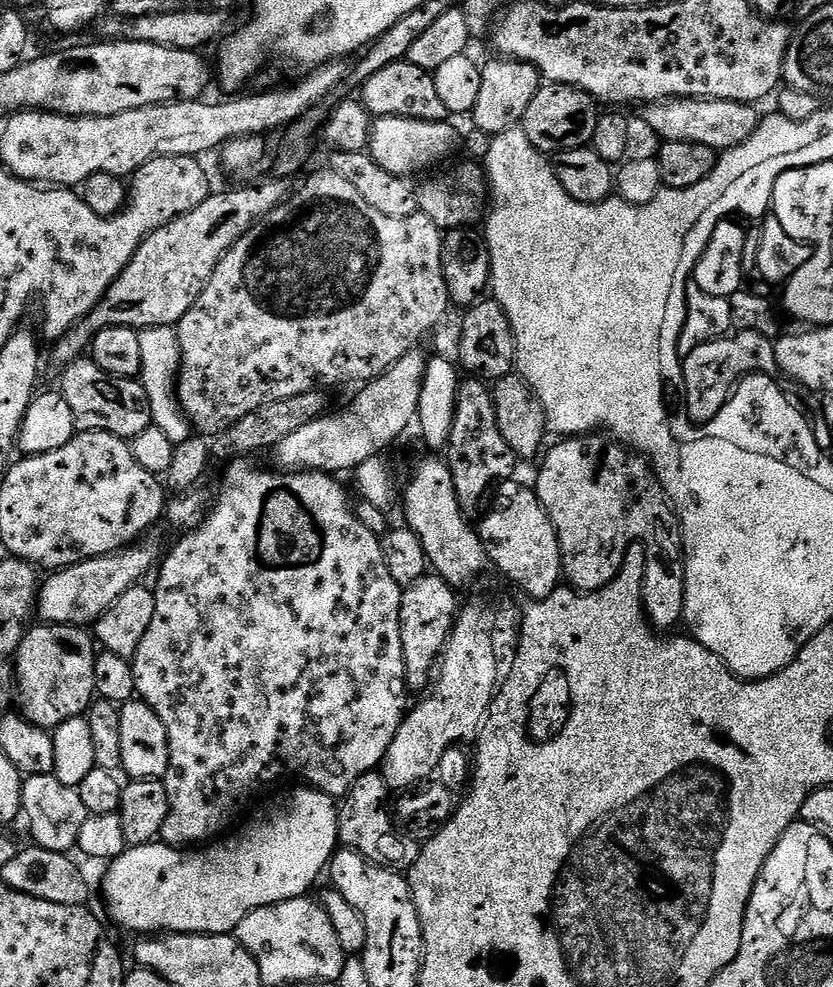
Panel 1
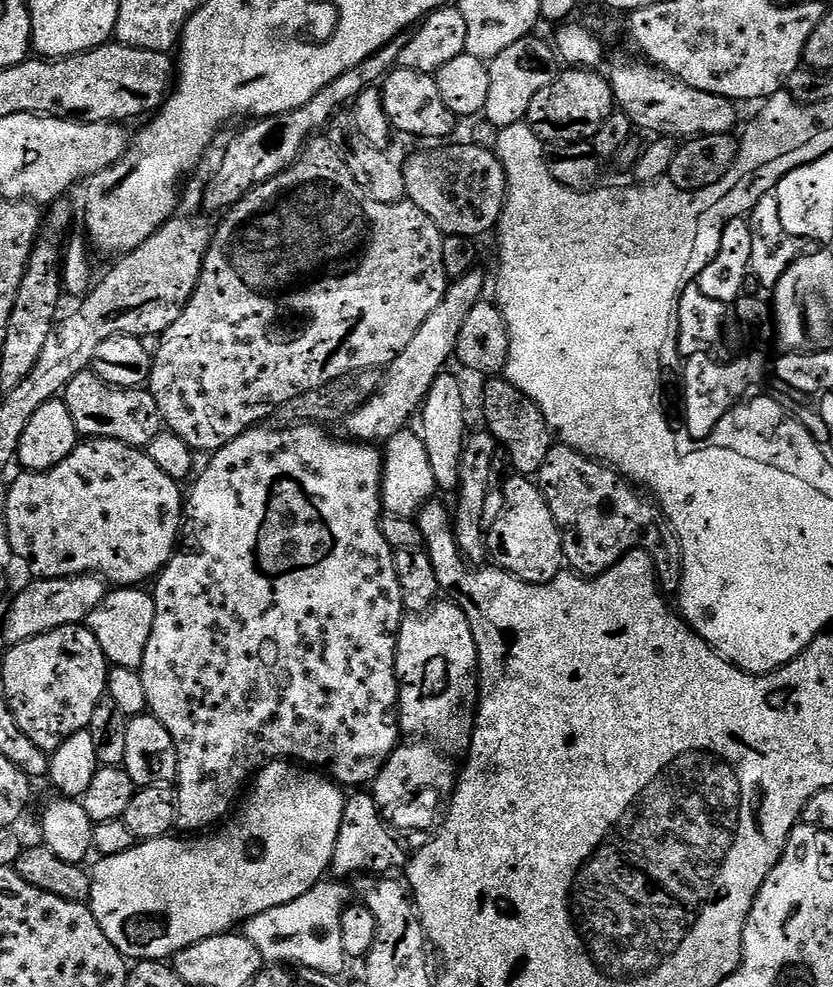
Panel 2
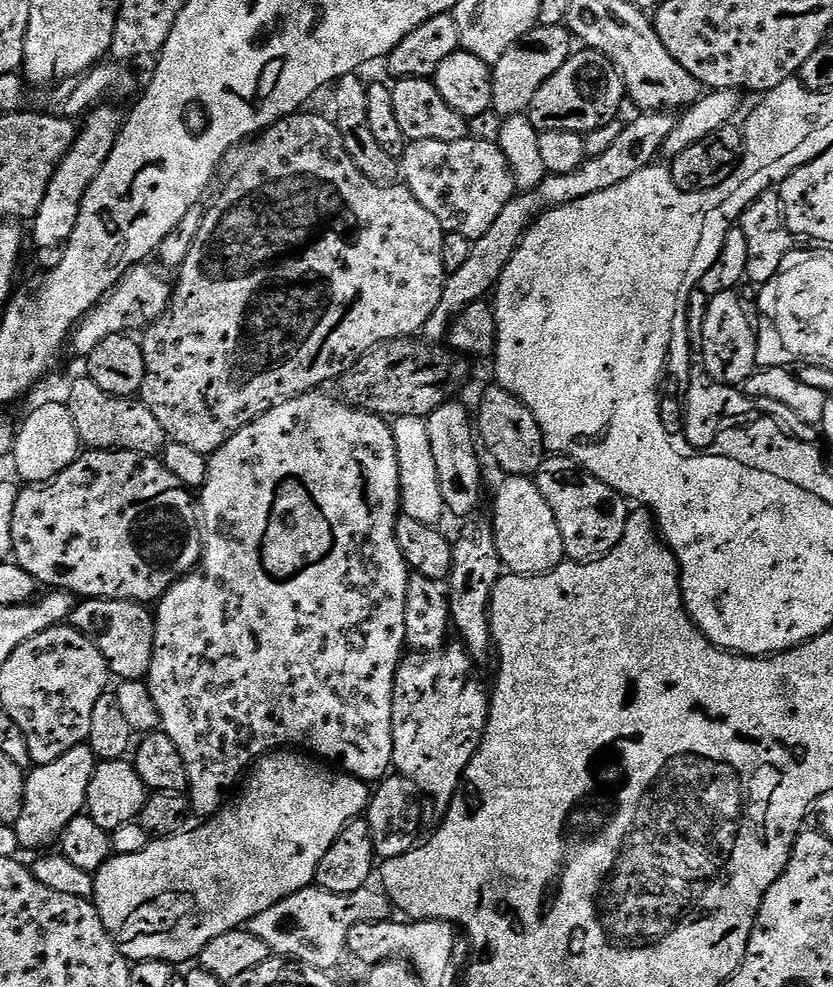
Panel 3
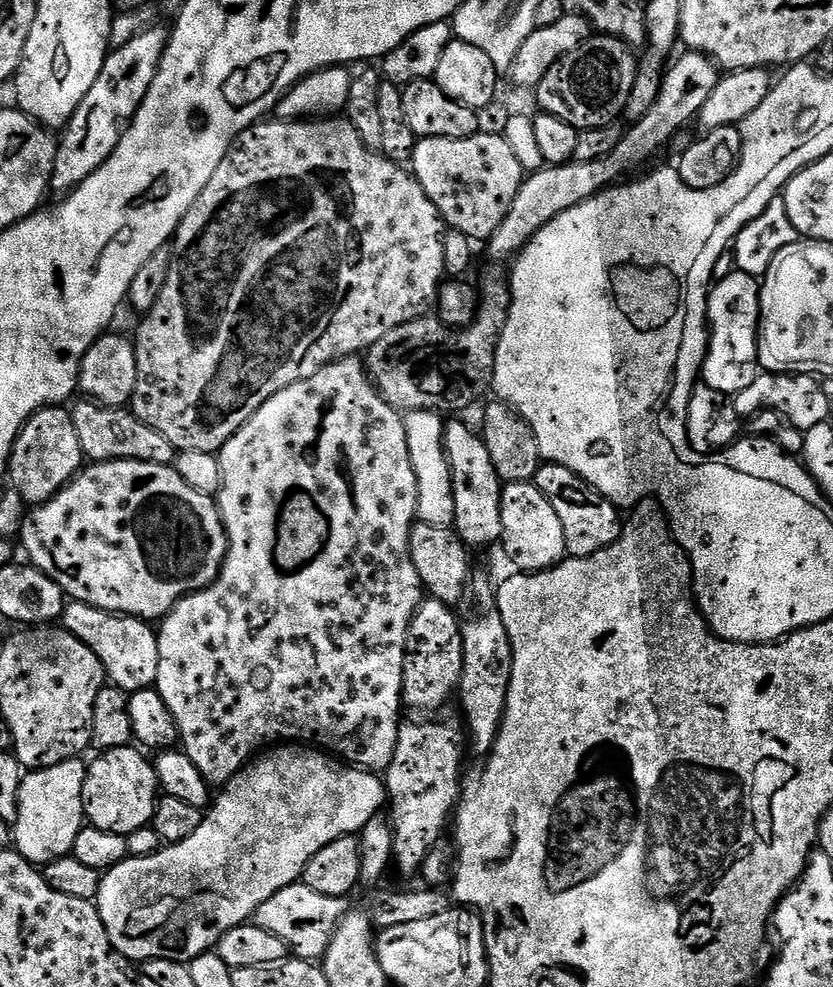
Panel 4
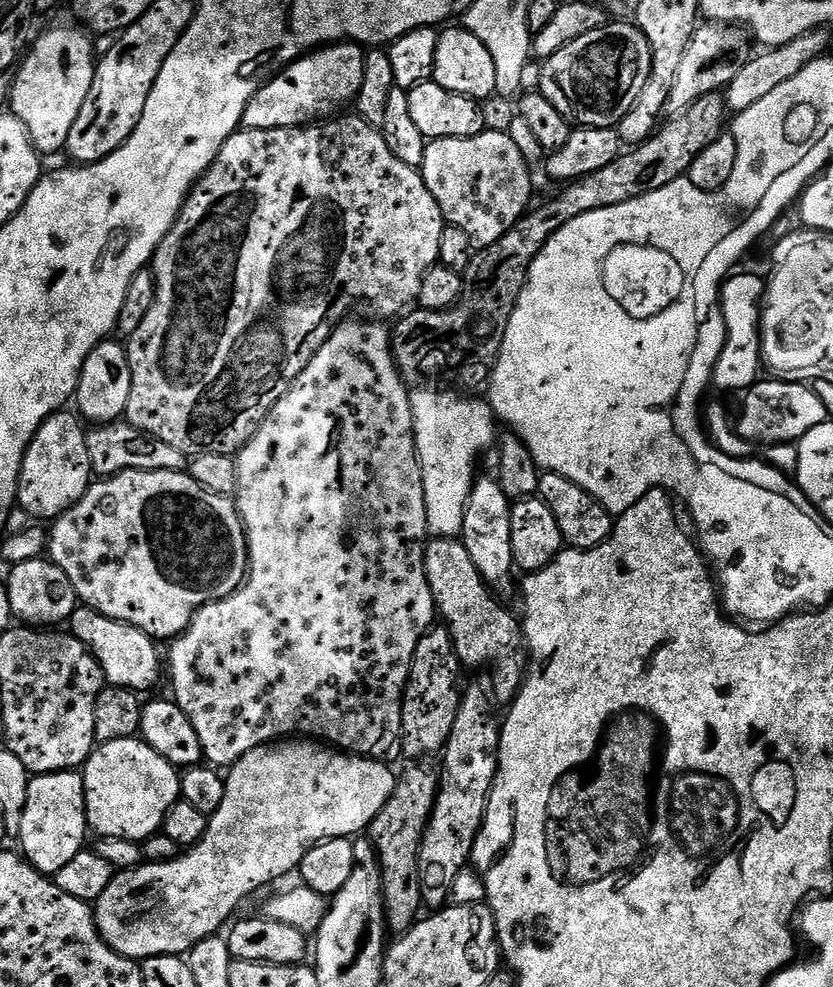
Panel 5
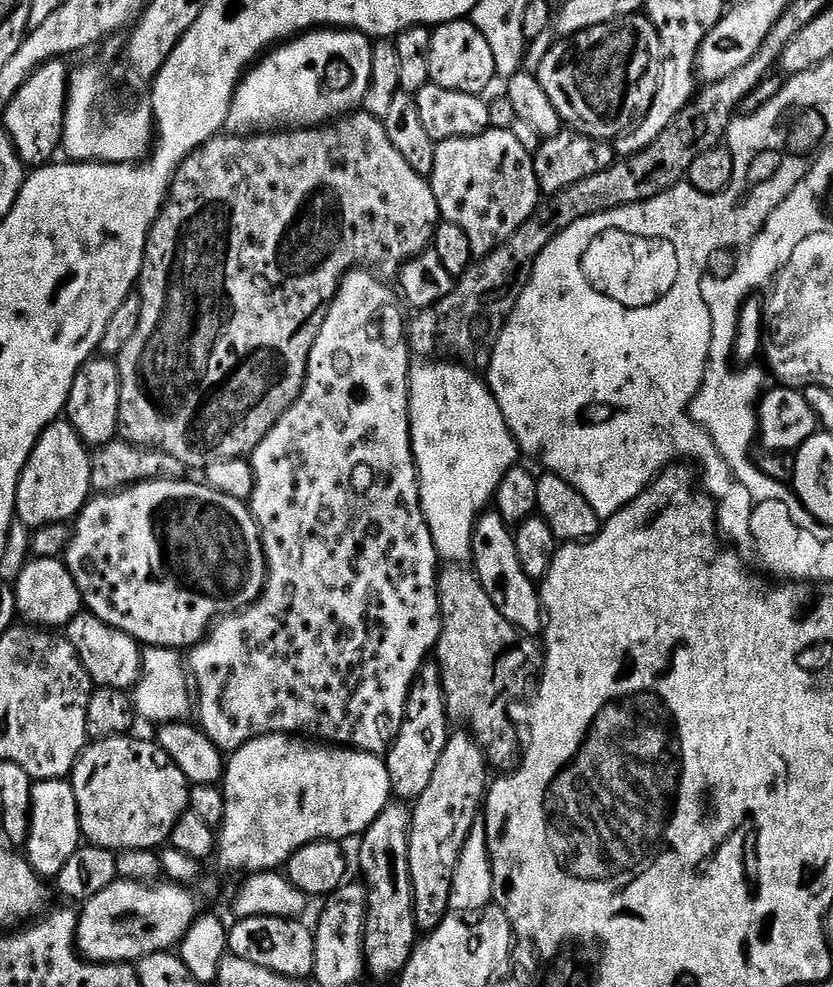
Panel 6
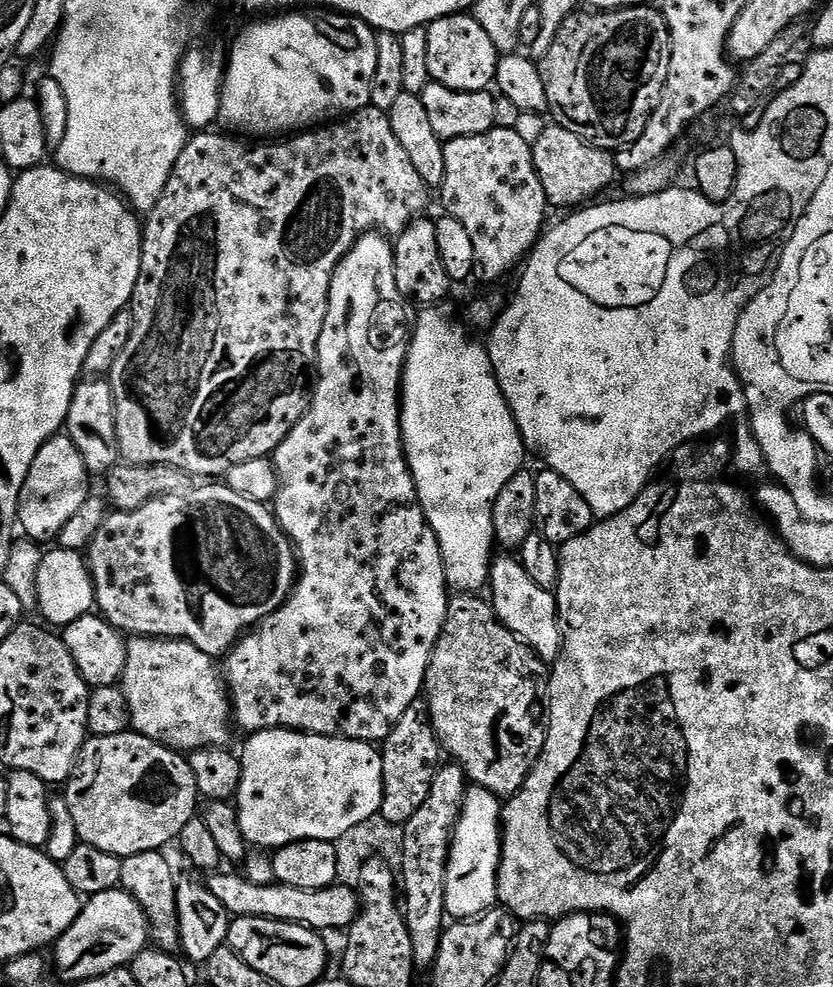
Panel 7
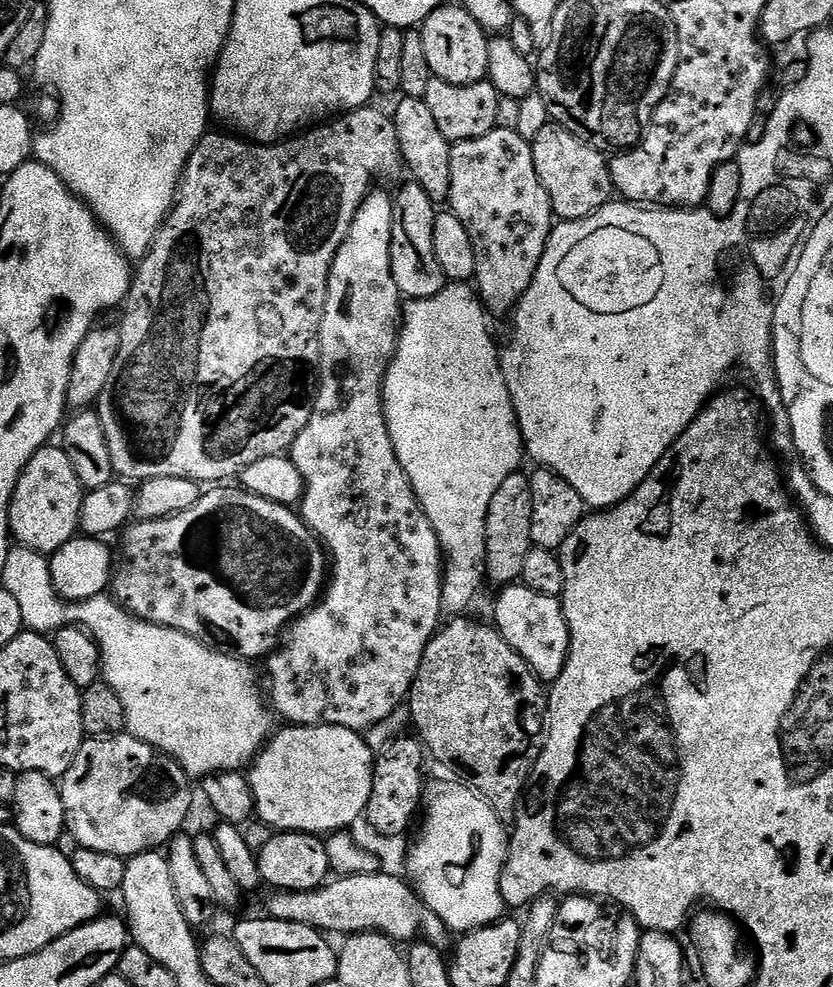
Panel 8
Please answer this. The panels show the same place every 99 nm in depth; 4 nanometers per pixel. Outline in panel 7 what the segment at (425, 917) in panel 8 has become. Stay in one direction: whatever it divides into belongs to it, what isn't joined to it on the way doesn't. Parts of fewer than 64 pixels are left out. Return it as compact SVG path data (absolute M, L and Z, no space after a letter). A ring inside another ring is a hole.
M217 870L207 877L206 883L210 894L222 902L229 917L249 916L250 918L270 918L278 922L291 924L305 924L321 934L329 934L335 928L346 930L356 921L356 914L360 911L360 901L355 887L344 882L337 882L331 888L318 890L298 890L298 886L270 883L268 885L254 885L243 874L235 876L232 872Z

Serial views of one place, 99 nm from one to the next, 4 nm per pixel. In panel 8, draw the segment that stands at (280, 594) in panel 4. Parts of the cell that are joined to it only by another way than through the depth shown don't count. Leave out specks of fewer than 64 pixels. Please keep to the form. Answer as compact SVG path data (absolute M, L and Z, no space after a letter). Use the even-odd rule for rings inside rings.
M373 190L362 202L362 206L358 210L358 214L354 214L354 222L350 222L350 230L346 234L346 238L342 242L342 246L338 250L338 254L332 263L330 270L330 278L328 279L328 289L326 290L326 306L322 314L322 326L320 327L320 371L318 373L318 387L316 390L316 400L312 404L312 413L310 414L310 422L306 422L306 426L302 430L302 434L298 434L298 438L294 438L290 449L290 459L294 462L294 466L298 466L298 474L302 474L304 479L304 498L298 505L299 515L303 516L304 523L314 535L320 539L320 543L324 545L324 551L330 557L330 579L327 581L326 587L319 601L312 605L303 616L296 617L291 624L288 625L282 636L282 643L277 647L276 651L271 656L267 657L266 663L263 665L264 672L268 675L268 684L266 680L266 700L270 705L273 713L277 717L280 716L292 726L311 726L313 724L325 724L326 726L346 726L350 730L364 734L368 729L374 727L376 723L382 722L390 717L395 711L402 708L402 705L408 699L408 691L412 688L414 678L418 674L418 666L422 662L422 654L426 650L426 646L436 635L442 624L440 607L442 606L442 586L444 585L444 570L442 567L442 549L438 542L438 534L434 530L434 526L430 522L430 518L426 518L426 514L422 510L422 506L418 502L416 492L412 488L411 482L408 481L406 470L402 470L402 466L398 462L398 454L394 450L394 442L388 433L388 423L384 417L384 376L388 372L388 365L392 362L392 356L396 353L396 343L400 341L400 325L402 323L402 297L398 286L392 277L392 263L390 262L390 246L392 245L392 227L394 226L394 200L391 195L387 196L384 192Z

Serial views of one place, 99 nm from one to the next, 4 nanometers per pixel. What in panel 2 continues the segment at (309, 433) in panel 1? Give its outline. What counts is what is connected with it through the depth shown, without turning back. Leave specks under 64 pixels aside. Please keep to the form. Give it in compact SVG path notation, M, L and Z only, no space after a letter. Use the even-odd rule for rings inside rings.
M480 270L467 272L449 283L446 294L442 294L442 302L438 302L430 318L422 322L418 334L414 334L406 350L402 350L402 354L398 354L398 358L387 365L376 393L343 421L342 427L349 432L347 435L353 441L387 442L394 434L409 427L408 419L411 416L413 419L419 413L430 386L434 386L434 382L447 369L444 367L448 359L451 361L455 357L458 334L462 334L462 322L466 322L470 310L474 310L474 306L478 306L484 299L484 276Z

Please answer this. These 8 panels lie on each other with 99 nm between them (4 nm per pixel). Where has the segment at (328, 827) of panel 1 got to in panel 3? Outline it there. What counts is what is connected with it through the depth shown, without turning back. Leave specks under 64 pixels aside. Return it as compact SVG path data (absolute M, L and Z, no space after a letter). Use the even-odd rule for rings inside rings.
M277 750L261 756L251 765L239 792L240 796L233 795L215 816L201 823L201 828L189 827L175 836L153 839L138 854L113 855L94 874L96 909L129 961L164 960L177 966L183 965L183 960L195 961L214 938L243 929L262 910L270 910L290 894L309 887L316 879L318 862L334 846L334 838L350 821L367 813L370 799L365 781L333 770L300 750Z

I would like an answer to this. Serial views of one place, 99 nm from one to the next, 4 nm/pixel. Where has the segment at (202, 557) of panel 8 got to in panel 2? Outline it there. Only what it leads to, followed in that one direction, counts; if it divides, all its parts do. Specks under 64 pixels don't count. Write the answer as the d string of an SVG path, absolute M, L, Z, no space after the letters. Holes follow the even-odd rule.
M95 438L85 439L77 443L76 449L66 457L58 466L54 466L48 472L25 472L19 473L13 484L7 485L8 497L6 498L6 530L10 538L13 557L17 561L28 564L33 577L41 580L50 578L62 578L63 576L87 576L89 574L100 577L101 580L112 586L144 586L147 580L159 577L164 568L171 562L178 548L178 541L182 536L182 517L184 514L185 497L180 496L181 485L170 479L154 462L150 462L147 451L132 448L117 440L97 440Z

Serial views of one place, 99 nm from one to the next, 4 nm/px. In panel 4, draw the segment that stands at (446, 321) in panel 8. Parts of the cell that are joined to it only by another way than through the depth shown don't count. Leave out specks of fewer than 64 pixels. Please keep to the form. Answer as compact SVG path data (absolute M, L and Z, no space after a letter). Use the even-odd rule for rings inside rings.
M437 411L409 412L404 416L406 438L410 446L410 458L418 478L417 517L423 523L449 526L454 521L454 498L452 497L452 471L448 469L444 447L445 421Z

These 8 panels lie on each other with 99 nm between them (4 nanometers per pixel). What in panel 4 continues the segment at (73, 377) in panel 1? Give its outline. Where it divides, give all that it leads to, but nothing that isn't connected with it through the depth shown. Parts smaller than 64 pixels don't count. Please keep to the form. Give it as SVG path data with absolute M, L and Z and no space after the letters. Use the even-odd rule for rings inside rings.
M87 398L81 401L81 404L73 403L70 411L74 430L78 430L78 442L82 442L82 450L89 461L137 460L167 465L175 461L178 449L170 442L170 438L162 438L158 430L146 426L146 422L139 420L127 407L105 408L103 404Z

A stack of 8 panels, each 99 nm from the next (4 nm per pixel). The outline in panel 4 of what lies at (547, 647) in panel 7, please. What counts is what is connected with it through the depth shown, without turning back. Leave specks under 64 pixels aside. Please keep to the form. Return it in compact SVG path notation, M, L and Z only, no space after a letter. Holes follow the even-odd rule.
M448 420L444 426L444 447L447 453L448 469L452 471L452 497L454 498L454 527L456 533L469 546L475 544L492 544L500 540L502 534L502 481L494 470L490 450L486 450L483 435L472 432L468 424L460 420Z

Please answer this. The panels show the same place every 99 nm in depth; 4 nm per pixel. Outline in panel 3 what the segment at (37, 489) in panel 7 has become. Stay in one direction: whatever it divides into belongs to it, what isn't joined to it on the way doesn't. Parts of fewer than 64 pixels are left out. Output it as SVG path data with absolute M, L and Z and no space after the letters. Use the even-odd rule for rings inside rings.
M67 403L40 404L24 421L19 421L16 440L12 443L10 460L16 463L15 475L28 486L49 484L82 455L80 435L70 418Z

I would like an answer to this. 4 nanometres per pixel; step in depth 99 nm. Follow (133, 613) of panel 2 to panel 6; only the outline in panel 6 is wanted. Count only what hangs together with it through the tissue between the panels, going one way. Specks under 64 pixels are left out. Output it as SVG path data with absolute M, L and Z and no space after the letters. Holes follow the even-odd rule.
M82 610L66 625L66 635L96 688L113 688L123 692L135 689L140 680L144 653L142 645L130 638L130 634L102 622L102 618L92 612Z

